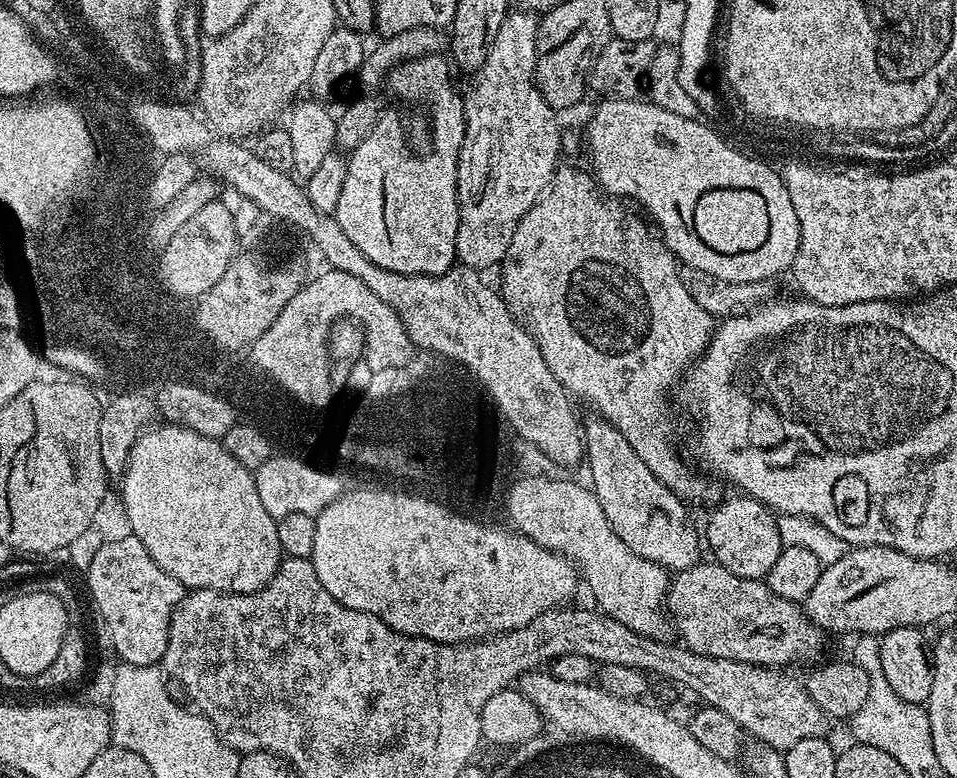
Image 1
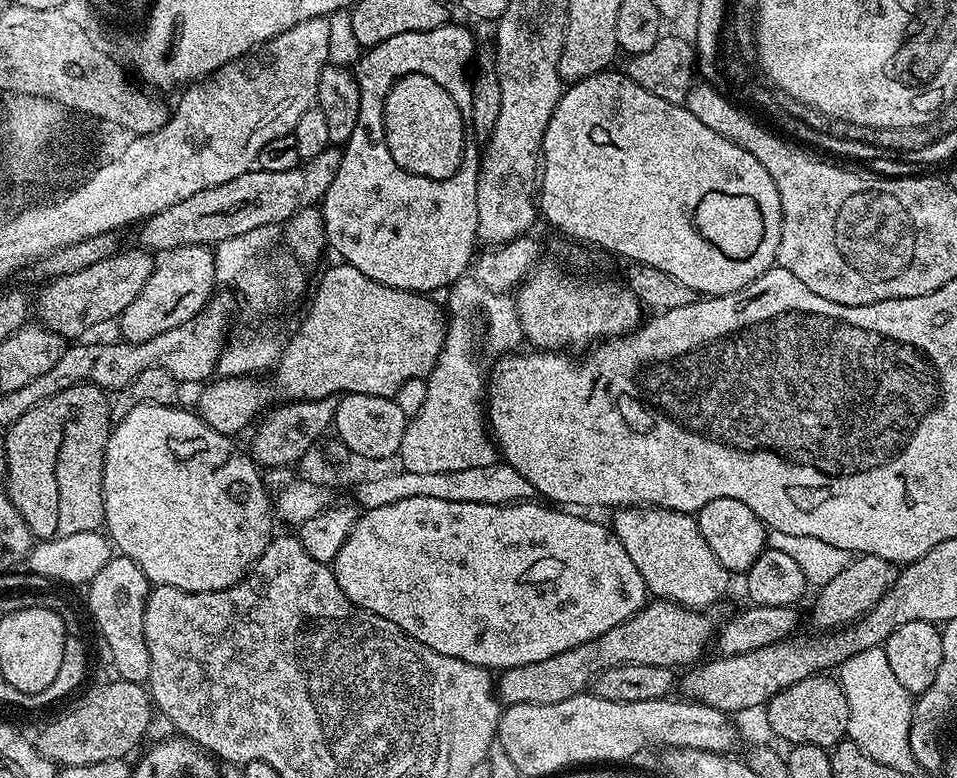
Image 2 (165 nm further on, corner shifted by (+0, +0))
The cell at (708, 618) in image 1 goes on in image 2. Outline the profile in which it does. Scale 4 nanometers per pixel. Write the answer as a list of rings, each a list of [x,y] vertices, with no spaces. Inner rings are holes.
[[[656,598],[645,603],[644,607],[639,612],[635,612],[626,622],[614,626],[614,630],[606,630],[606,634],[602,634],[590,642],[582,642],[582,646],[574,646],[574,650],[562,650],[562,654],[542,658],[542,662],[530,662],[530,666],[514,666],[503,669],[495,681],[494,688],[499,699],[505,705],[566,702],[566,698],[579,696],[602,670],[608,670],[610,666],[637,664],[638,666],[666,666],[673,670],[680,670],[685,666],[695,665],[705,655],[705,653],[703,654],[704,643],[707,640],[709,643],[713,636],[714,624],[712,628],[712,620],[708,614],[681,604],[675,604],[673,600]]]

